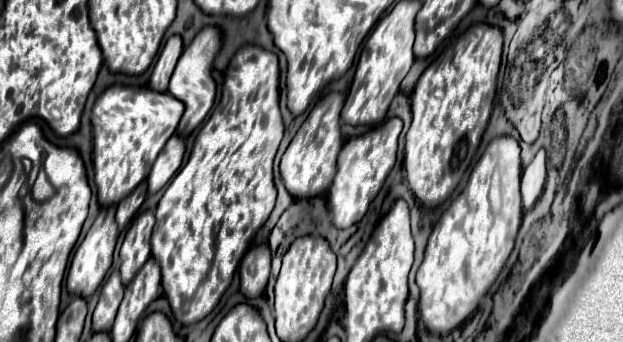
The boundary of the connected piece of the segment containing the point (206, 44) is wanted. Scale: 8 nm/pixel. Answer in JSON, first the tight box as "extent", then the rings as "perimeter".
{"extent":[169,25,223,137],"perimeter":[[[207,25],[195,35],[191,45],[185,47],[185,51],[181,53],[181,61],[177,61],[177,69],[173,71],[173,77],[169,81],[169,93],[173,97],[177,97],[179,101],[183,101],[183,105],[185,105],[185,113],[183,113],[183,117],[179,121],[179,127],[177,127],[177,133],[183,135],[183,137],[187,137],[205,119],[205,115],[213,107],[217,87],[215,87],[213,77],[211,77],[211,67],[213,67],[215,57],[221,51],[221,47],[223,47],[221,29],[213,27],[213,25]]]}

